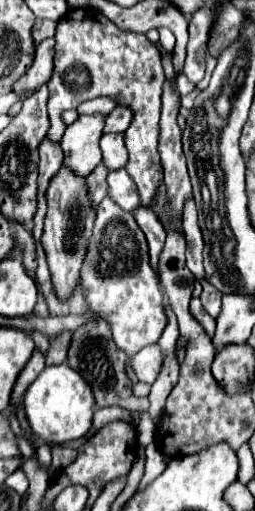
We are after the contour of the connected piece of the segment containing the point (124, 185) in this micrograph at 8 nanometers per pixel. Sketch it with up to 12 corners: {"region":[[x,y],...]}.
{"region":[[125,170],[107,174],[107,196],[123,210],[139,206],[135,182]]}

